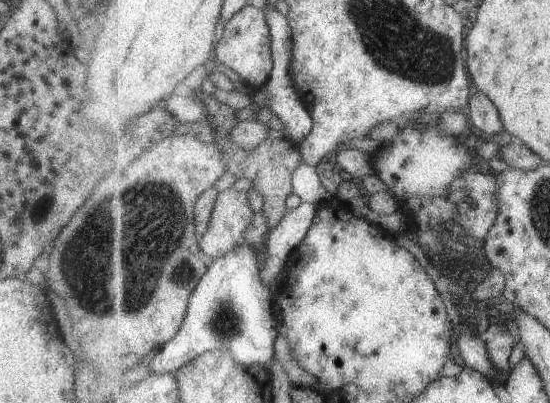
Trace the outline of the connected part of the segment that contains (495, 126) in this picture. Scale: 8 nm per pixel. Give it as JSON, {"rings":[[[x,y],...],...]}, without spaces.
{"rings":[[[478,89],[471,100],[469,120],[474,127],[486,134],[505,131],[501,112],[487,92]]]}

